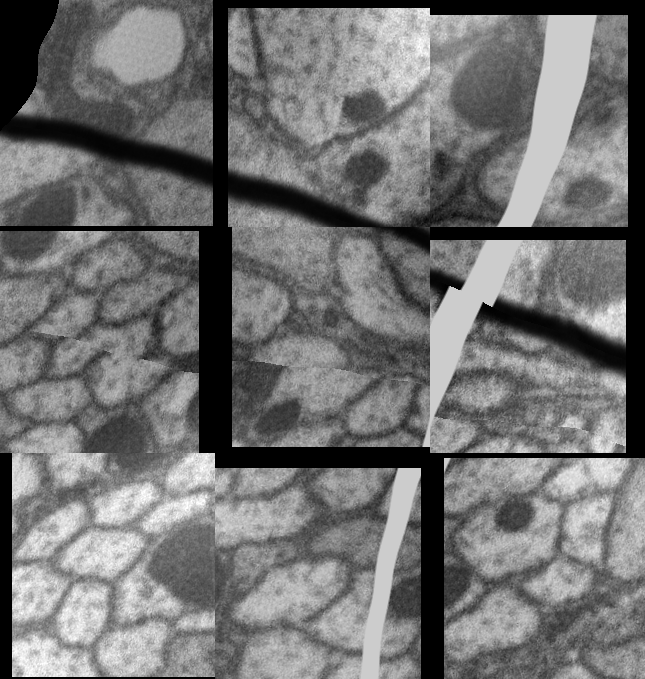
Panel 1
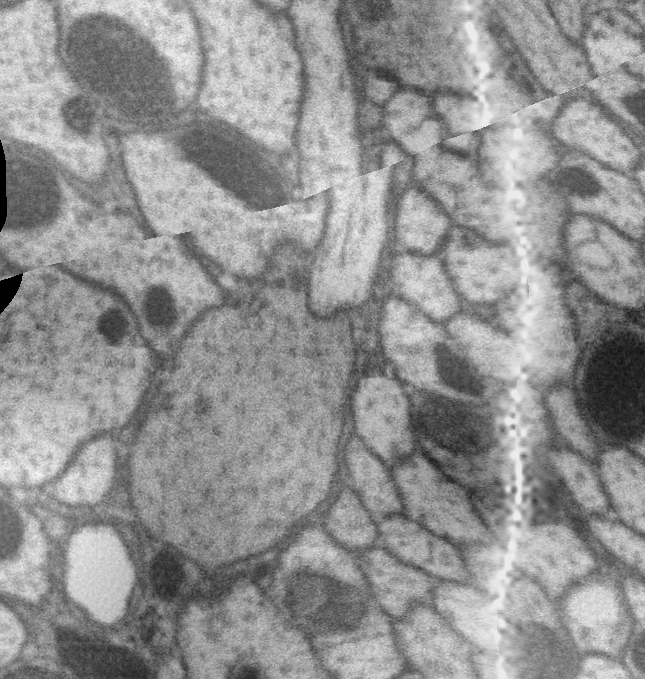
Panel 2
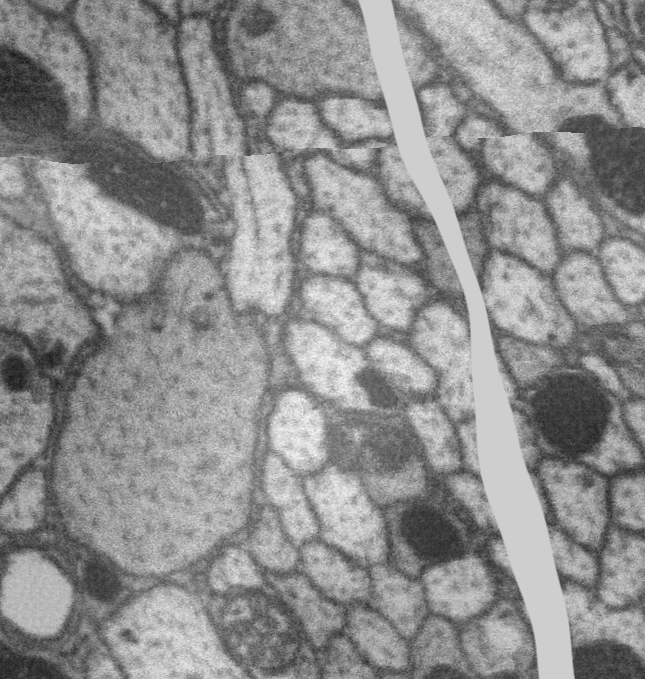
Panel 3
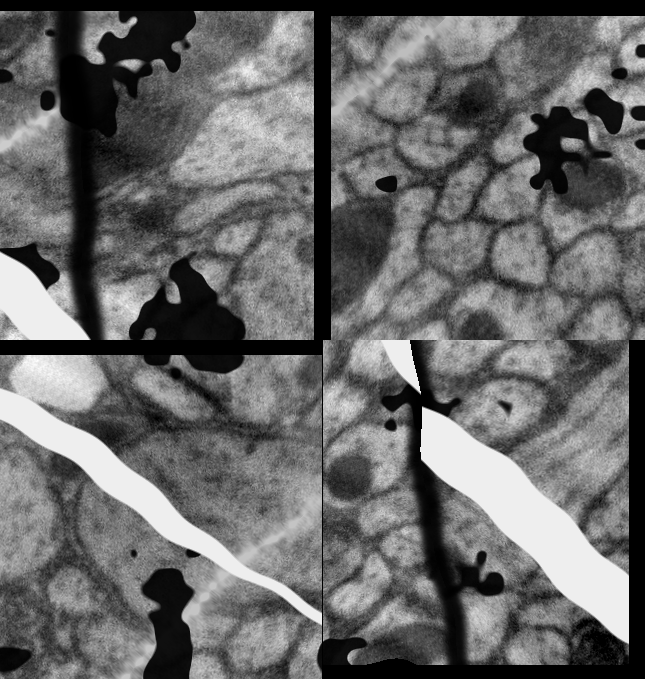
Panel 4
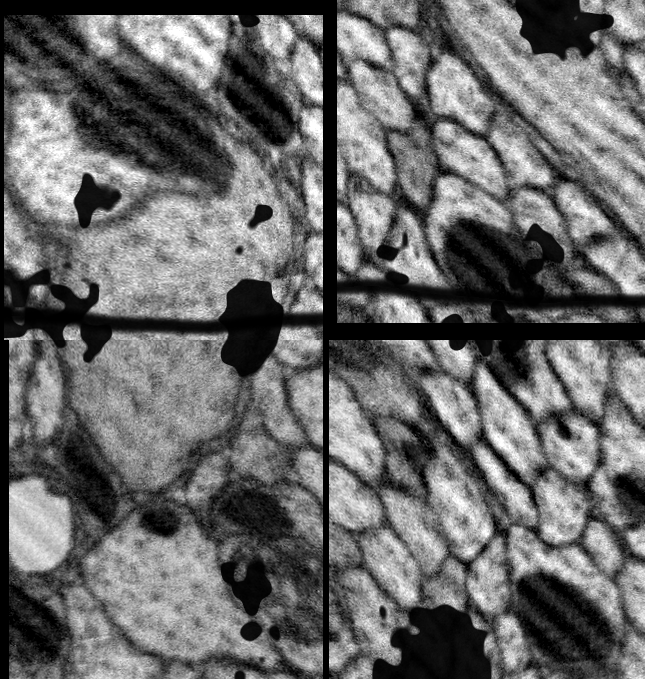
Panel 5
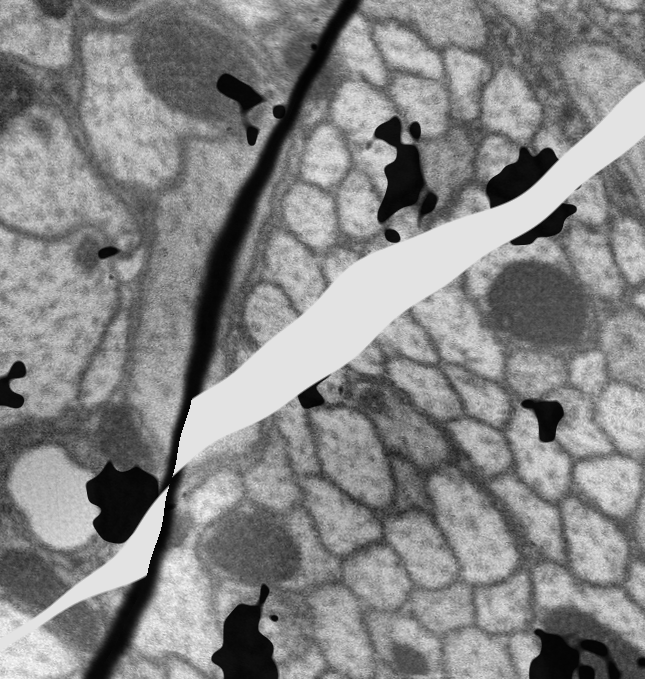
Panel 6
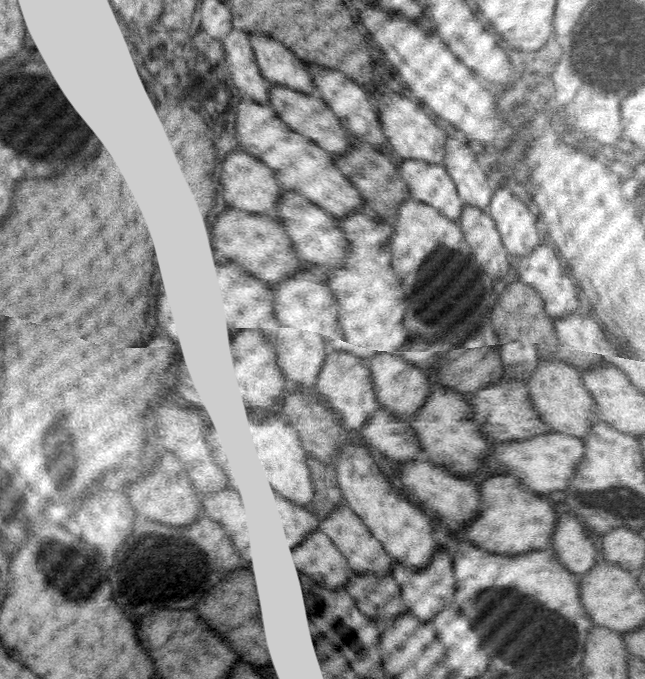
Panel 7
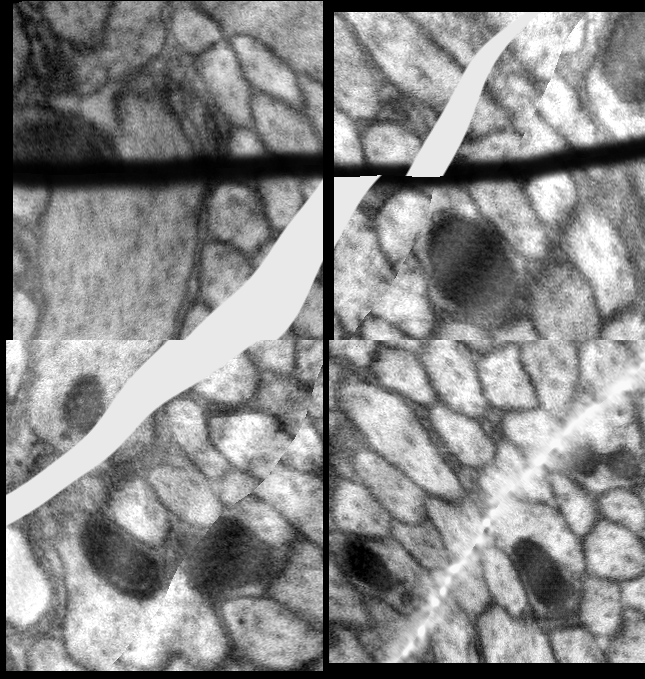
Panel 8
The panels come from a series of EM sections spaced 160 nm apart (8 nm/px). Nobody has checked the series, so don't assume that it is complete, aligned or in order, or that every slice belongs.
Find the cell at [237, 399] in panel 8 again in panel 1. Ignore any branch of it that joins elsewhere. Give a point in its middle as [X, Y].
[244, 307]

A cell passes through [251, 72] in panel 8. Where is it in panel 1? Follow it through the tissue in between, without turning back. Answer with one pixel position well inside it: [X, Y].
[586, 521]

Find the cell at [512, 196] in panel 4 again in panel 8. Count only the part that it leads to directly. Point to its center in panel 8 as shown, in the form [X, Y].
[450, 365]

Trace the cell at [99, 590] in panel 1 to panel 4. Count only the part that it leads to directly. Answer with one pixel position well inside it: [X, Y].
[522, 251]

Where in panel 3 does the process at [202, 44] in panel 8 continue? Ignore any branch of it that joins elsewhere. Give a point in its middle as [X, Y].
[256, 96]

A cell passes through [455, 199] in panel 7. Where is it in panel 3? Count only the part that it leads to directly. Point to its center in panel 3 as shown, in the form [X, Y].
[512, 223]

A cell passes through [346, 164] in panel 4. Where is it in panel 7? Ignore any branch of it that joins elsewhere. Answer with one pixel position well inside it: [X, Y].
[426, 591]

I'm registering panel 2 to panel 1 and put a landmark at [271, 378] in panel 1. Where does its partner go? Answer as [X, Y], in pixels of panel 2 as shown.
[448, 416]

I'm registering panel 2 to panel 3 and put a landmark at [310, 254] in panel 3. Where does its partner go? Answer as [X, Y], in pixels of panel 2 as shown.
[394, 215]

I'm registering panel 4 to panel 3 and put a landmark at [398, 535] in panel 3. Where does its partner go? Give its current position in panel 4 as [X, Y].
[453, 96]

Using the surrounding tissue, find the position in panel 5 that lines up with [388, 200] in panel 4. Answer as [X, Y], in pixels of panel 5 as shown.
[529, 592]

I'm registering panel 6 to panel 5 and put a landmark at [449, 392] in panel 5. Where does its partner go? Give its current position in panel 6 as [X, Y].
[496, 456]

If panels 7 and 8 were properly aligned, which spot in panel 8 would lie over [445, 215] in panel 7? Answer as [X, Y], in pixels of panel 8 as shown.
[469, 191]

